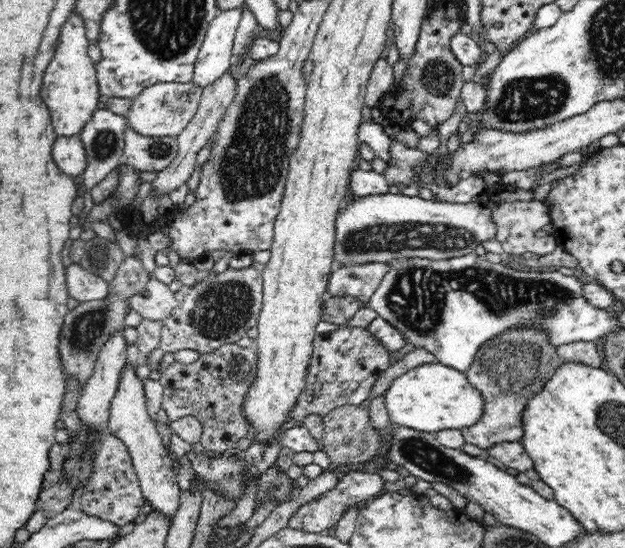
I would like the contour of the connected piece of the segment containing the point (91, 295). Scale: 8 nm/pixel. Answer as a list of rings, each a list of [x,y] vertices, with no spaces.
[[[73,262],[65,272],[66,285],[71,298],[79,302],[101,300],[108,294],[108,282],[95,273],[83,270]]]

